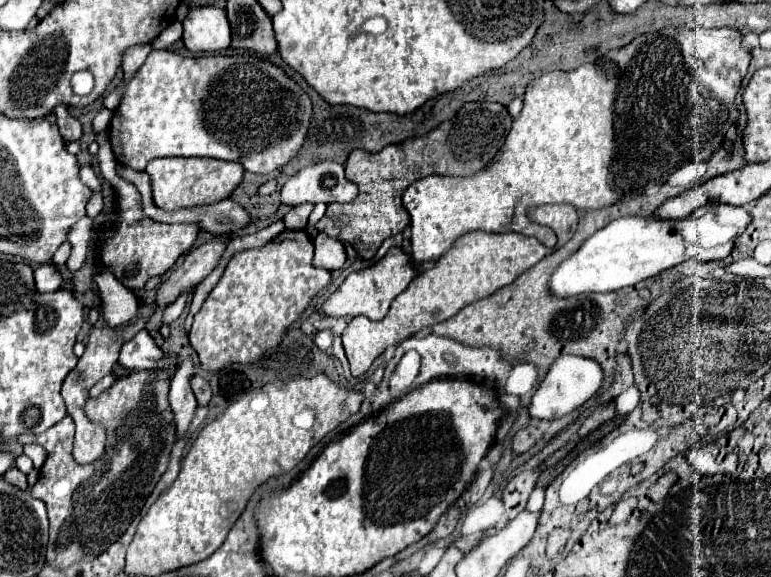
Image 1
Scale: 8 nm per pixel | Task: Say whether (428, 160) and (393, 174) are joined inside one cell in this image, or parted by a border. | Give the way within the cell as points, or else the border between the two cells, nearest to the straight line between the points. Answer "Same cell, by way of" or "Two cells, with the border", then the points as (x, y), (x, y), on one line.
Same cell, by way of (409, 160)

